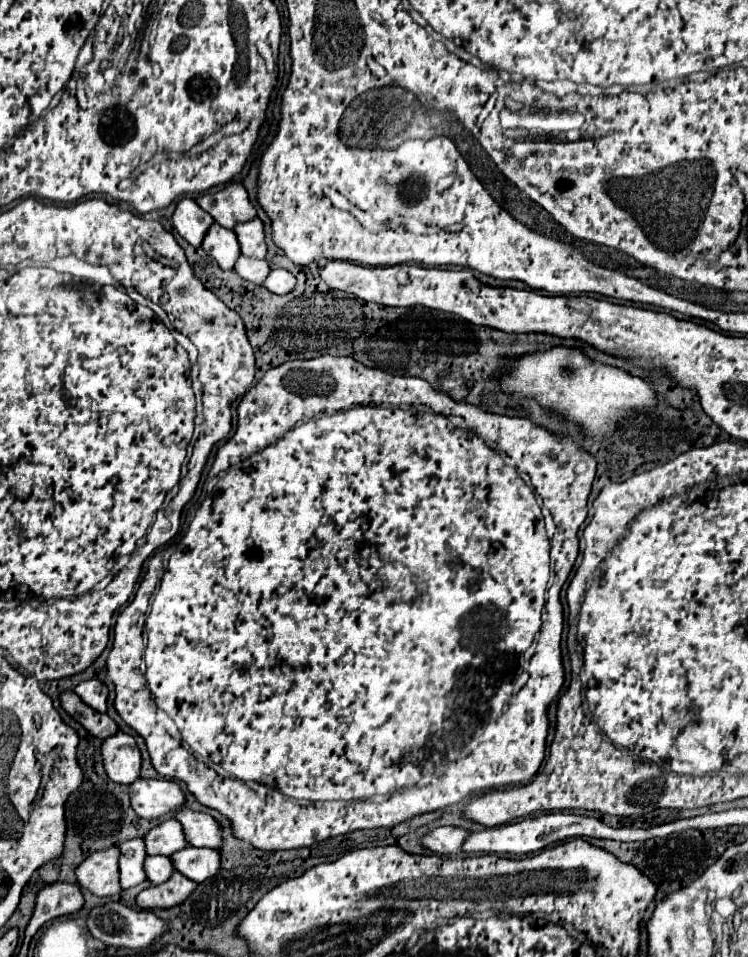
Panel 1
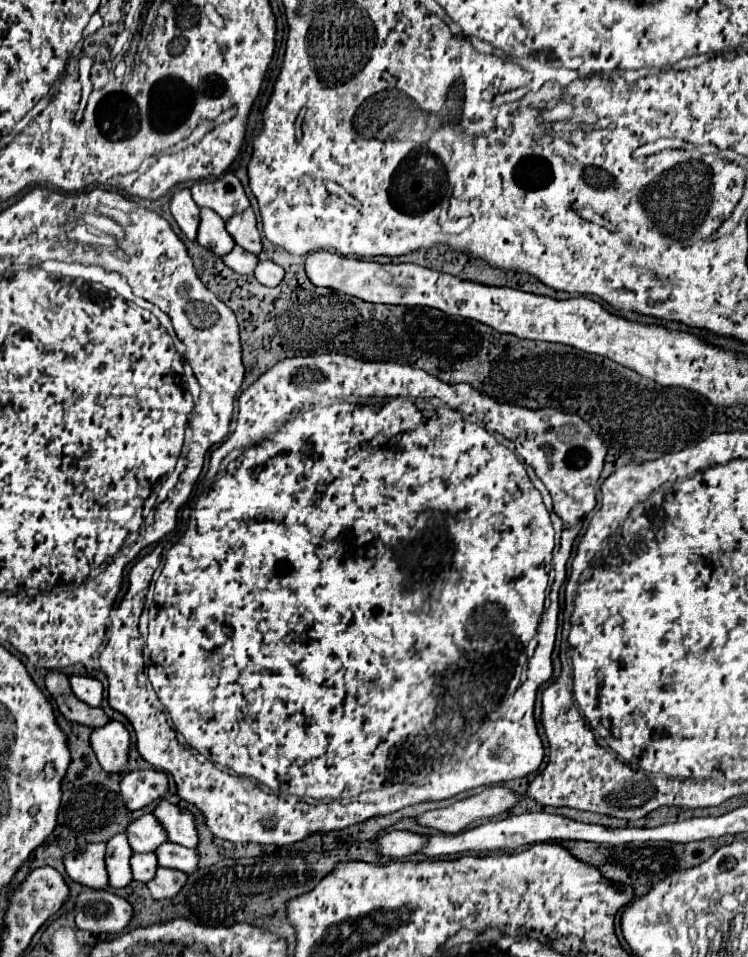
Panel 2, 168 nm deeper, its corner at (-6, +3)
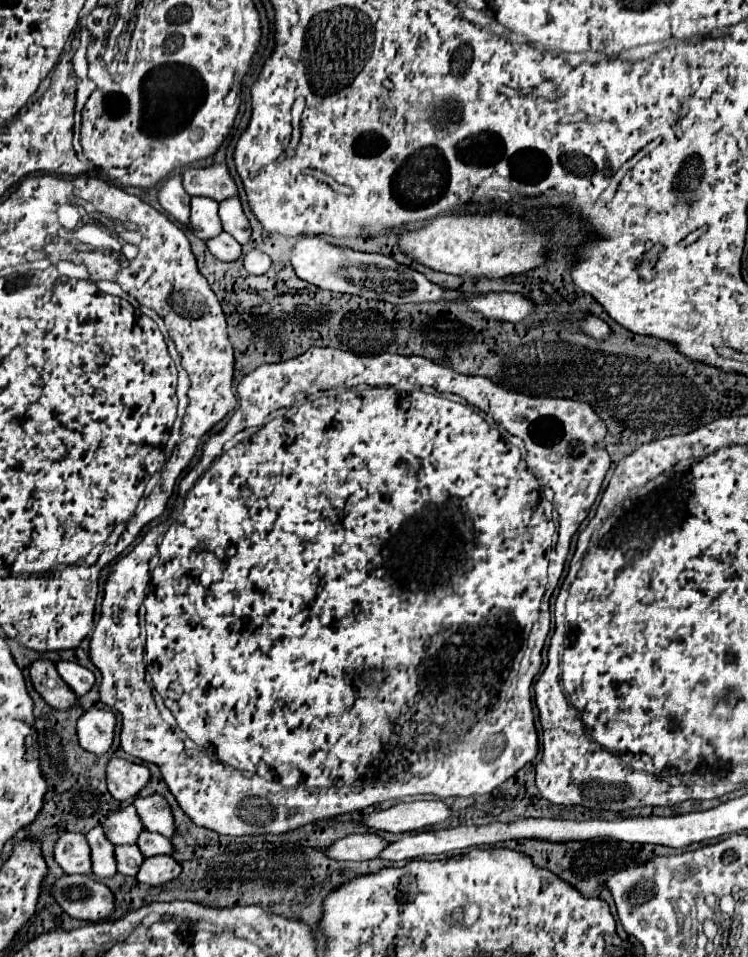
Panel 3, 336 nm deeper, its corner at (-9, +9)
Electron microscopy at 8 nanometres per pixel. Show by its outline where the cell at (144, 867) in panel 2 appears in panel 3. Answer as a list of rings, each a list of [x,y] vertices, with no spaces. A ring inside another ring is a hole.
[[[118,845],[114,847],[114,857],[116,857],[116,869],[122,875],[136,875],[136,867],[140,867],[140,863],[144,861],[144,857],[140,855],[140,849],[136,845]]]

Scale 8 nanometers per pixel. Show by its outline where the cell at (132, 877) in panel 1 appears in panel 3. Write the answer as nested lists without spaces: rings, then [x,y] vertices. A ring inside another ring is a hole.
[[[94,827],[86,833],[86,841],[90,847],[90,859],[92,859],[92,873],[100,879],[116,875],[116,861],[112,859],[112,843],[104,839],[102,827]]]

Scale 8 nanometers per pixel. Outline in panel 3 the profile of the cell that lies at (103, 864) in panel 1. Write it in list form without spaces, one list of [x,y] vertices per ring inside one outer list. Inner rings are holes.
[[[64,833],[54,845],[54,859],[64,869],[64,873],[88,875],[92,863],[88,859],[88,843],[80,833]]]

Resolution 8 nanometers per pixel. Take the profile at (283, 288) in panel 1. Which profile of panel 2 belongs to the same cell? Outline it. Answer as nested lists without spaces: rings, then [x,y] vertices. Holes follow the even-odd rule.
[[[261,261],[255,269],[255,277],[267,287],[277,287],[285,277],[285,269],[273,261]]]

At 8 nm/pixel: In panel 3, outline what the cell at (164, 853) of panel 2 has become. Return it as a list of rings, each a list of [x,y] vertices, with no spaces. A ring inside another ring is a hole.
[[[142,831],[138,835],[138,841],[136,841],[140,853],[144,857],[154,857],[154,855],[170,855],[172,853],[172,845],[170,845],[170,839],[164,837],[164,835],[156,835],[156,833],[150,833],[150,831]]]

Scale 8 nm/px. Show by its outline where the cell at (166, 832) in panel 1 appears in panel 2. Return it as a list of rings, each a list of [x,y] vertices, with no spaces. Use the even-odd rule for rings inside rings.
[[[143,815],[141,819],[133,821],[133,825],[129,825],[127,829],[127,835],[135,853],[157,851],[159,845],[169,841],[165,827],[155,815]]]

